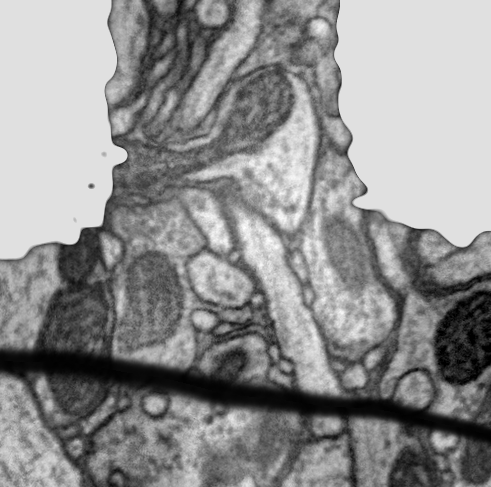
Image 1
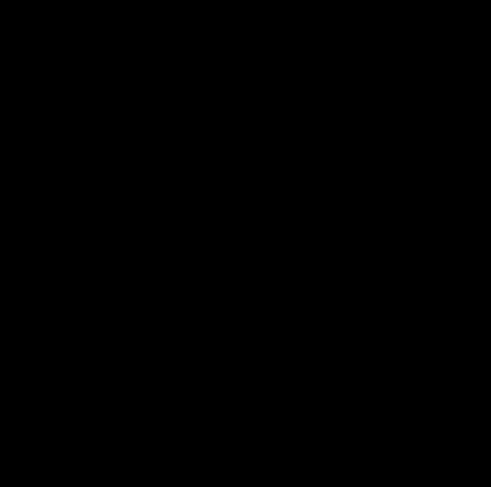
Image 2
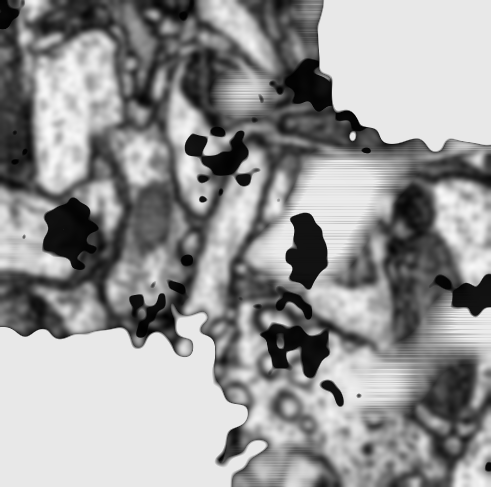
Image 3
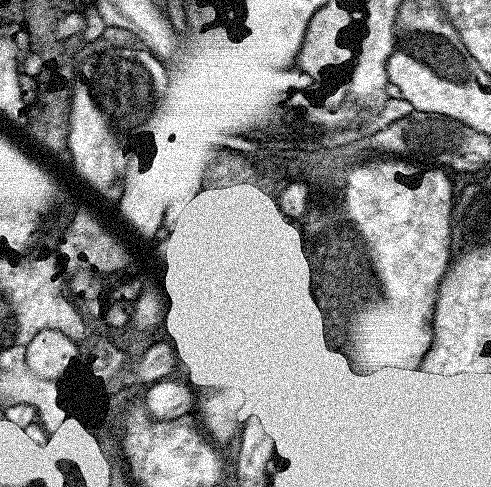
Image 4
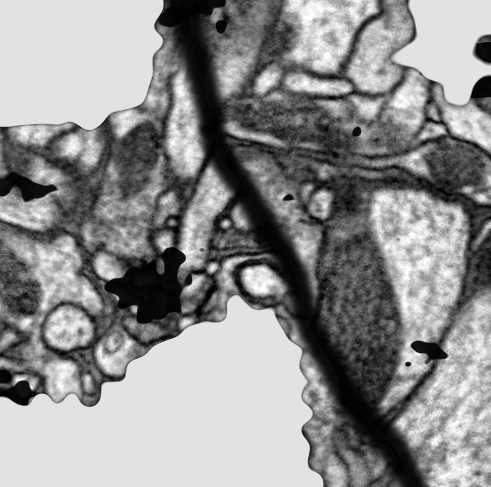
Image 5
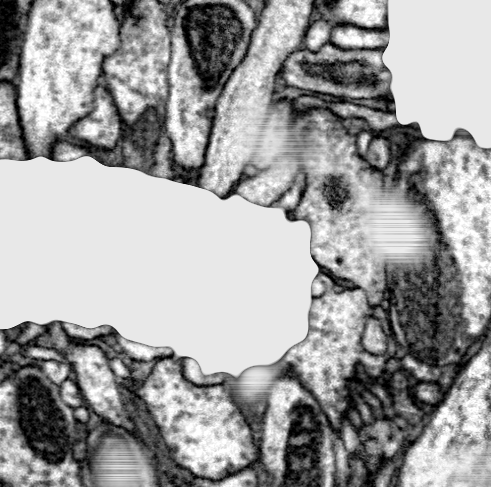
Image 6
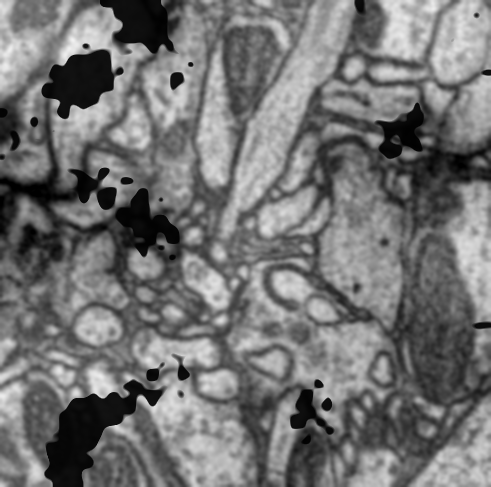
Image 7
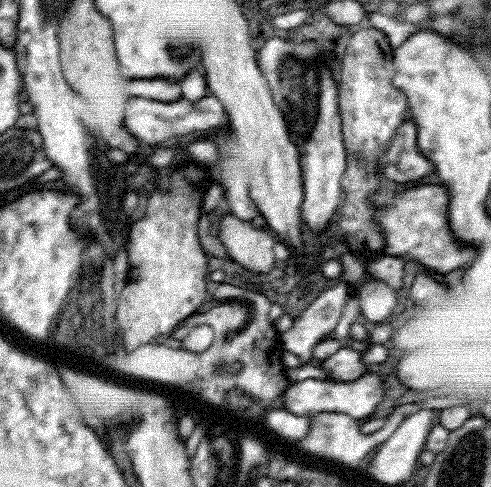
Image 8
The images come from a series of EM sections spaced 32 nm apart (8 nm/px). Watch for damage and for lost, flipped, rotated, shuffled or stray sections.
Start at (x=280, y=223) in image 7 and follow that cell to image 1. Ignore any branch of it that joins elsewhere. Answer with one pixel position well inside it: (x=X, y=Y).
(x=213, y=279)

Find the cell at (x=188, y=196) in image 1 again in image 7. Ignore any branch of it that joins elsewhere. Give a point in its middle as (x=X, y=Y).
(x=304, y=155)

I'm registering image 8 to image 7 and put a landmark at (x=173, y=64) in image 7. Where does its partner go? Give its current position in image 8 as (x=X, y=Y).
(x=373, y=93)

